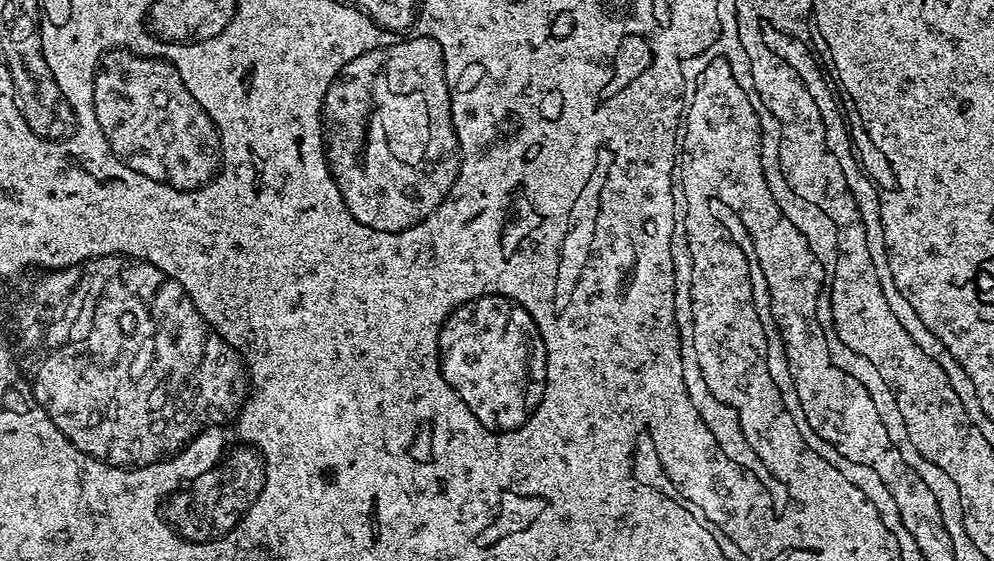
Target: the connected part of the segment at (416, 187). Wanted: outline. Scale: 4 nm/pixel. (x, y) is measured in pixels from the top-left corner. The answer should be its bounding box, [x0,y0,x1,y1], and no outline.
[322,37,460,232]

